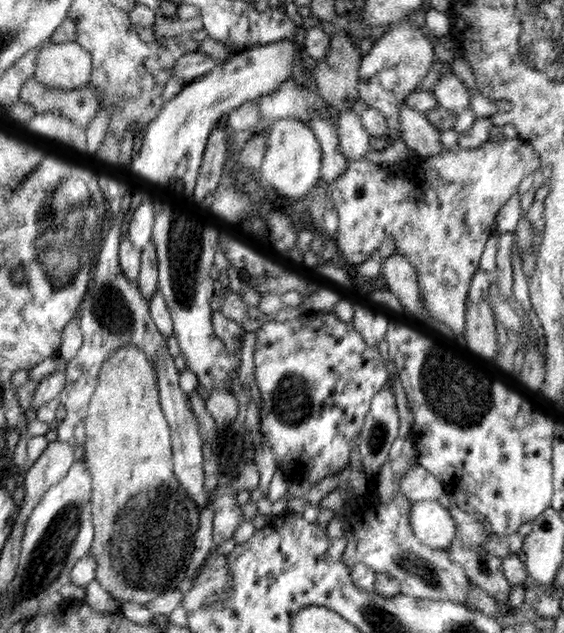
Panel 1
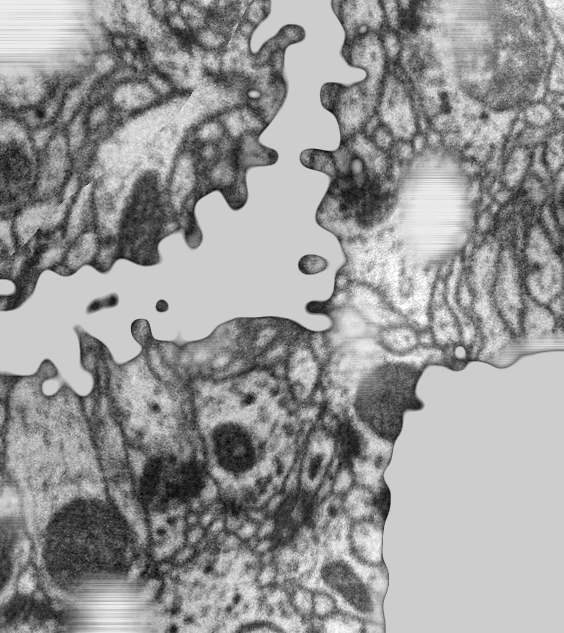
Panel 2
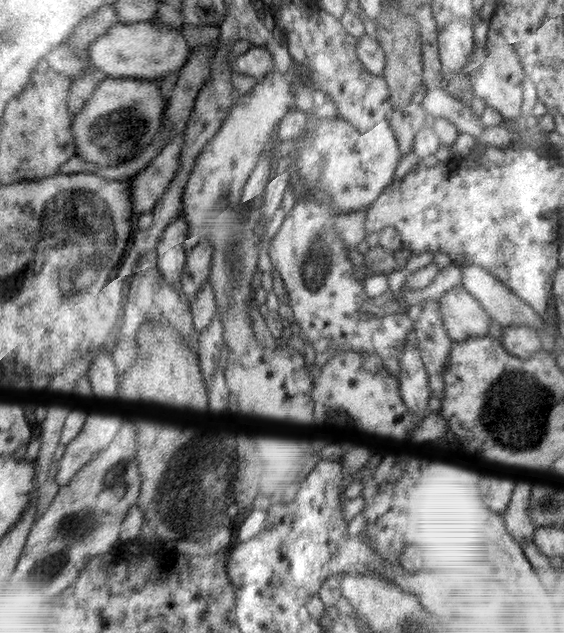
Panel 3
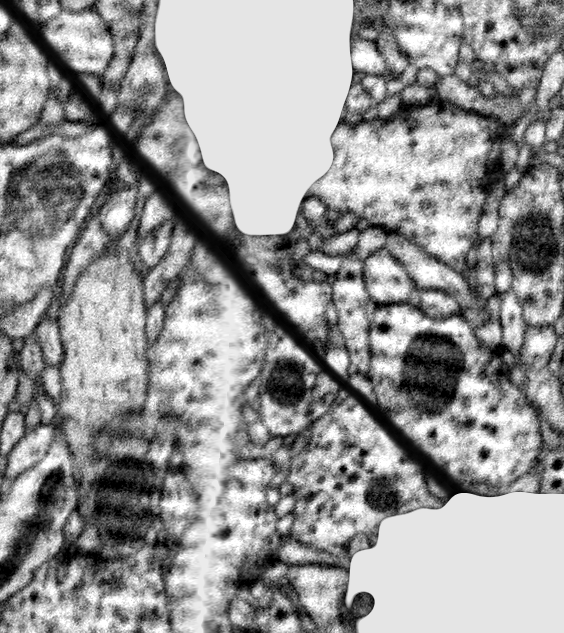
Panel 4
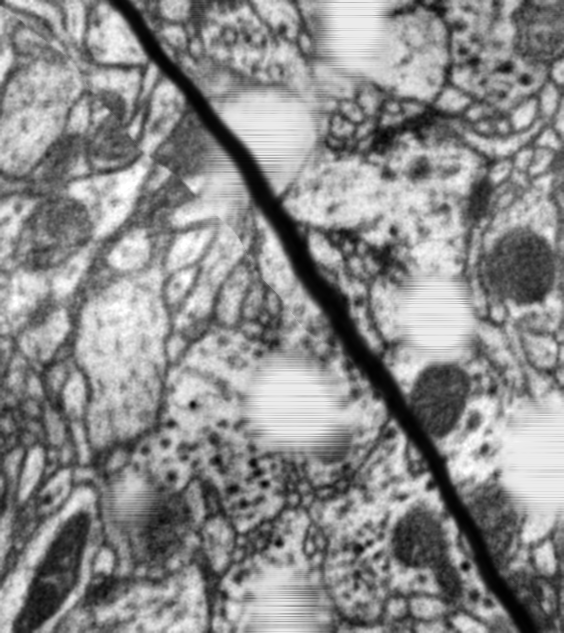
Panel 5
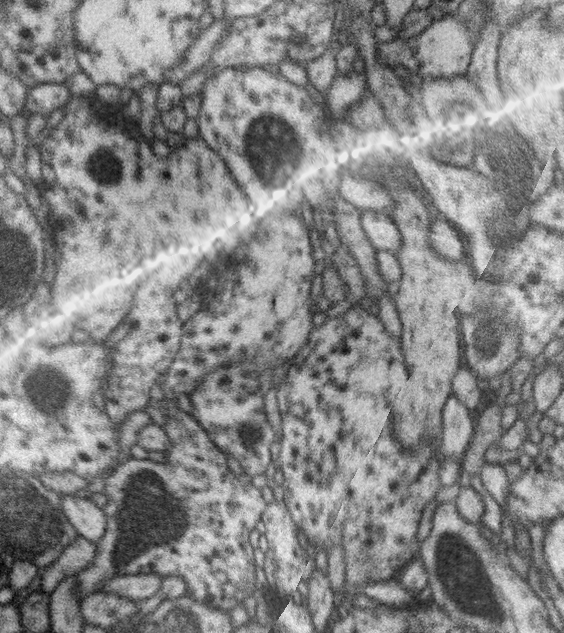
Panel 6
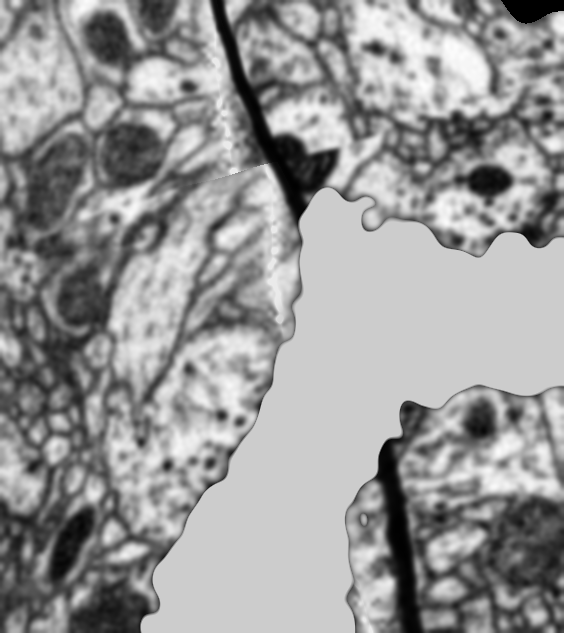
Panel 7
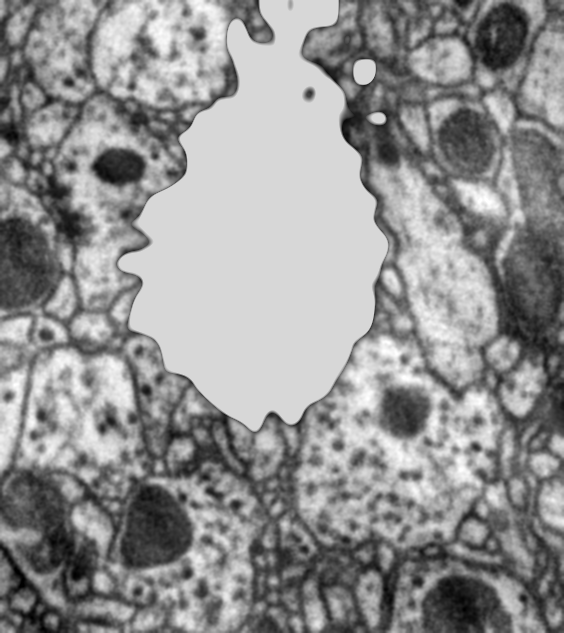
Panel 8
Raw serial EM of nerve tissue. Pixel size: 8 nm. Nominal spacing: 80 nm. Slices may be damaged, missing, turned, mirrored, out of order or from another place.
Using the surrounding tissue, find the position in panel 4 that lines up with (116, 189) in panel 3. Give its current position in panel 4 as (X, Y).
(86, 148)

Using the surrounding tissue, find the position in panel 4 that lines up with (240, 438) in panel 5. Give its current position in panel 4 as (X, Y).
(211, 405)

